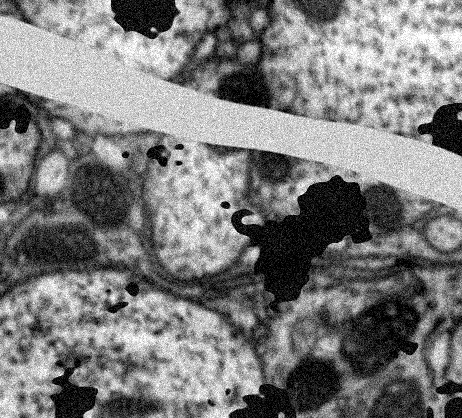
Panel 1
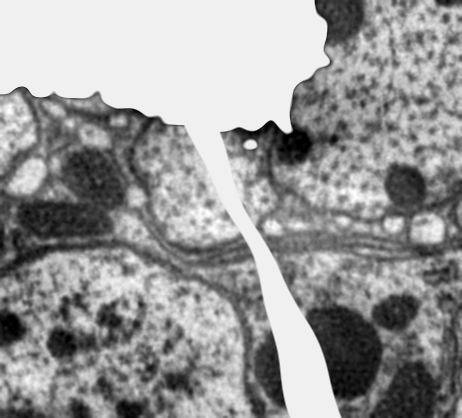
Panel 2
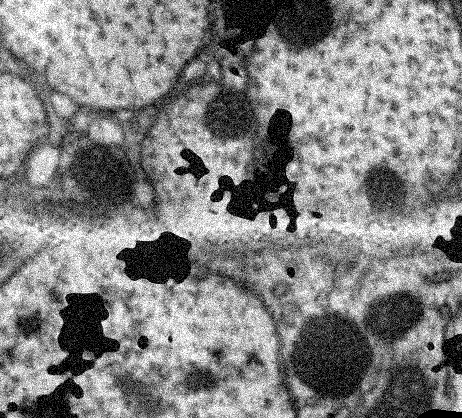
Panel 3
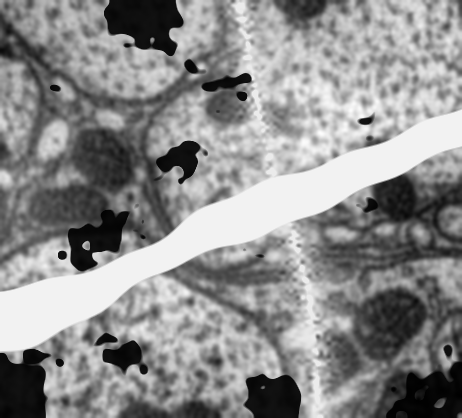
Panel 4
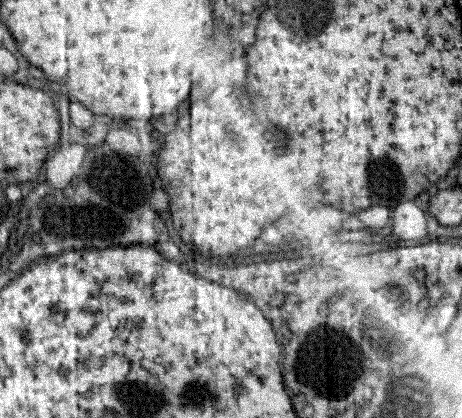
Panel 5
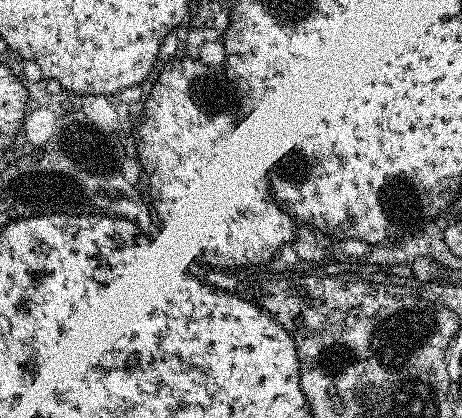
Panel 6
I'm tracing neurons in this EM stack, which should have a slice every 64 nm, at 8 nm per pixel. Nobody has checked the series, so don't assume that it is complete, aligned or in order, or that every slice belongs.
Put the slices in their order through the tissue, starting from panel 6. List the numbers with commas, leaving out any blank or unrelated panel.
6, 1, 4, 5, 3, 2

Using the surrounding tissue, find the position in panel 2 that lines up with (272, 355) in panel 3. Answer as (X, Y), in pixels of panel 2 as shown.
(243, 360)

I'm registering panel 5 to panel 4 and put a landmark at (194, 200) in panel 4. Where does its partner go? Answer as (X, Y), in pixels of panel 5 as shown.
(208, 223)

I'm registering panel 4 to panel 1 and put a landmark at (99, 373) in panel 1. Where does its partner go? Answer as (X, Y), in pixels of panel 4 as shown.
(117, 385)

